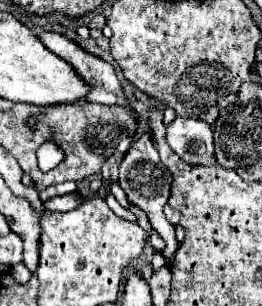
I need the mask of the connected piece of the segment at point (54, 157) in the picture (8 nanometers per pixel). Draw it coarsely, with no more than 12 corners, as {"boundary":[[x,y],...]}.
{"boundary":[[54,142],[38,150],[38,166],[42,172],[62,162],[64,154]]}

